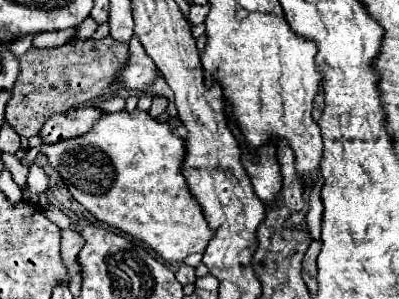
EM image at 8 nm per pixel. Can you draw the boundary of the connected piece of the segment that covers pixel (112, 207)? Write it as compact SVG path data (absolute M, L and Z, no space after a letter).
M122 110L114 114L104 114L104 118L96 122L90 134L70 138L66 142L56 142L50 146L40 146L38 150L48 156L54 168L58 168L64 184L70 188L70 194L86 210L90 210L98 220L146 242L164 260L182 262L186 256L206 250L214 232L210 230L204 212L198 200L192 196L186 178L182 174L182 162L186 158L186 142L174 136L170 124L158 122L142 110L134 112Z

